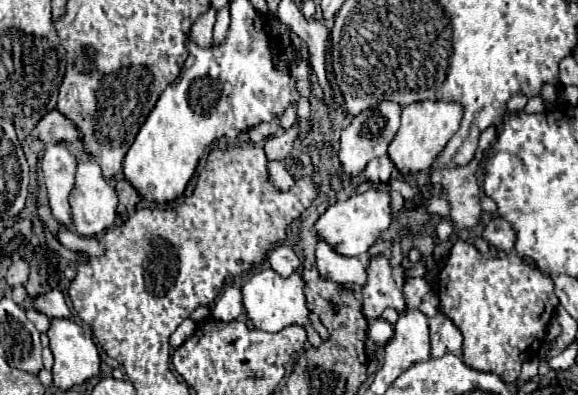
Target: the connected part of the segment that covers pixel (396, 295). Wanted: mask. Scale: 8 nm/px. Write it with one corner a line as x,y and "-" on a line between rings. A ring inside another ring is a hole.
371,254
367,284
363,286
363,314
369,320
375,320
385,308
395,308
401,314
405,310
405,300
391,278
391,266
385,254

